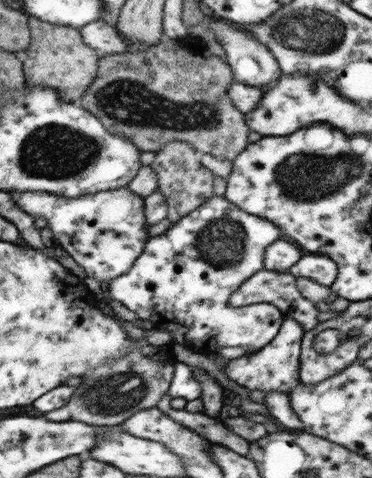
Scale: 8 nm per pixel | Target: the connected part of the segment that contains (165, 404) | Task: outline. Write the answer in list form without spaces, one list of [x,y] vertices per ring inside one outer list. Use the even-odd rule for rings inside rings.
[[[166,394],[157,404],[157,408],[165,415],[168,415],[172,421],[184,425],[187,429],[202,435],[211,443],[224,445],[230,451],[238,453],[245,457],[250,450],[250,442],[243,437],[234,434],[233,431],[226,428],[216,417],[206,416],[203,413],[190,413],[183,410],[174,410],[171,408],[170,402],[172,397]]]

